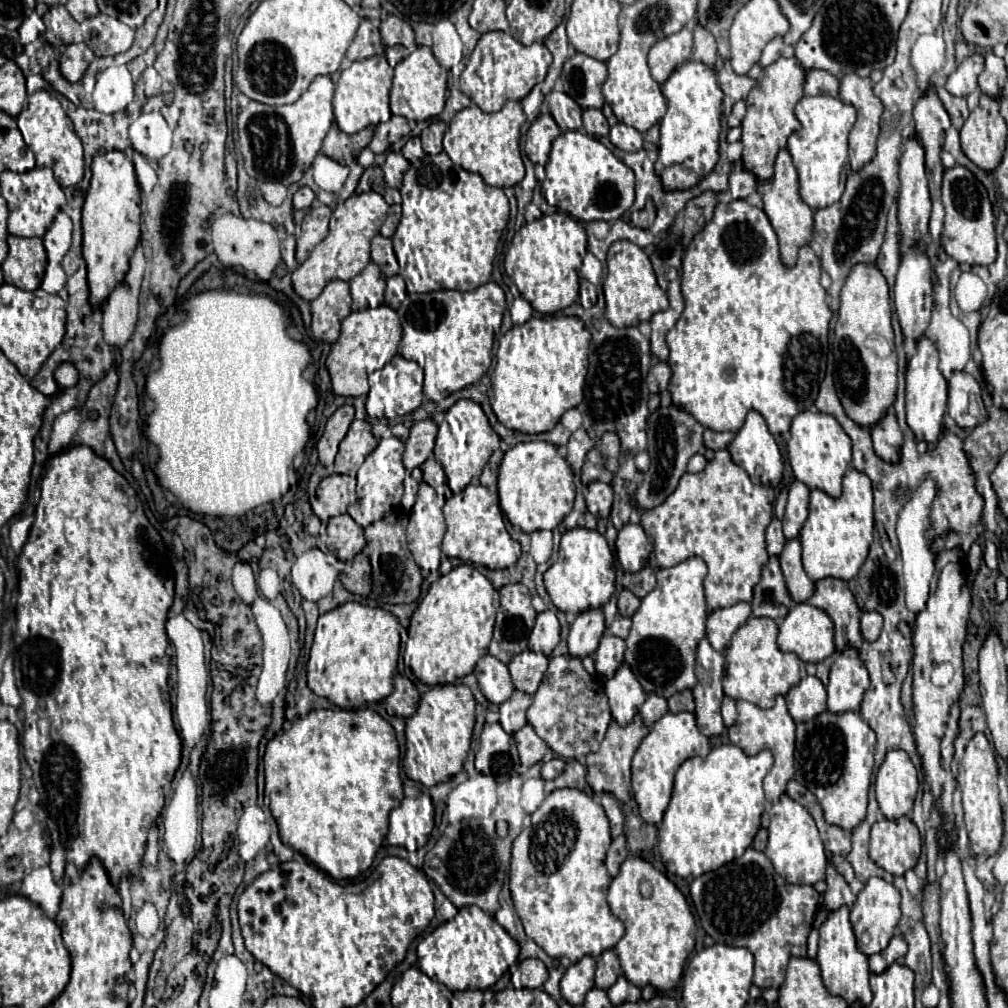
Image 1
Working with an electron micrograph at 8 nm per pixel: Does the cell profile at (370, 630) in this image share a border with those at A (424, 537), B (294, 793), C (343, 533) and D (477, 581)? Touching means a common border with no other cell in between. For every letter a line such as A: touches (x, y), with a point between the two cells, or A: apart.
A: apart
B: touches (352, 709)
C: apart
D: touches (400, 639)

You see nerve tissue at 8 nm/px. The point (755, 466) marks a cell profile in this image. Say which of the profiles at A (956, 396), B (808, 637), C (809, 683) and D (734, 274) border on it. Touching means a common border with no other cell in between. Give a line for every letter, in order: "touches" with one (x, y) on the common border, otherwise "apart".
A: apart
B: apart
C: apart
D: touches (762, 416)

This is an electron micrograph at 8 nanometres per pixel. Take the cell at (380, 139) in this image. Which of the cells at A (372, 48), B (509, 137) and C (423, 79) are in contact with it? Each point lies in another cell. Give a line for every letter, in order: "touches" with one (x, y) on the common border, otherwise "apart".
A: apart
B: apart
C: touches (402, 116)

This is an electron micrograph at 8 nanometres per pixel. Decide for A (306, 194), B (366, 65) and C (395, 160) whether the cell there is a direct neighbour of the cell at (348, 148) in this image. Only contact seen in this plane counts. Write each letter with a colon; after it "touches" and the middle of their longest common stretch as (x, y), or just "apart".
A: apart
B: touches (352, 133)
C: apart

